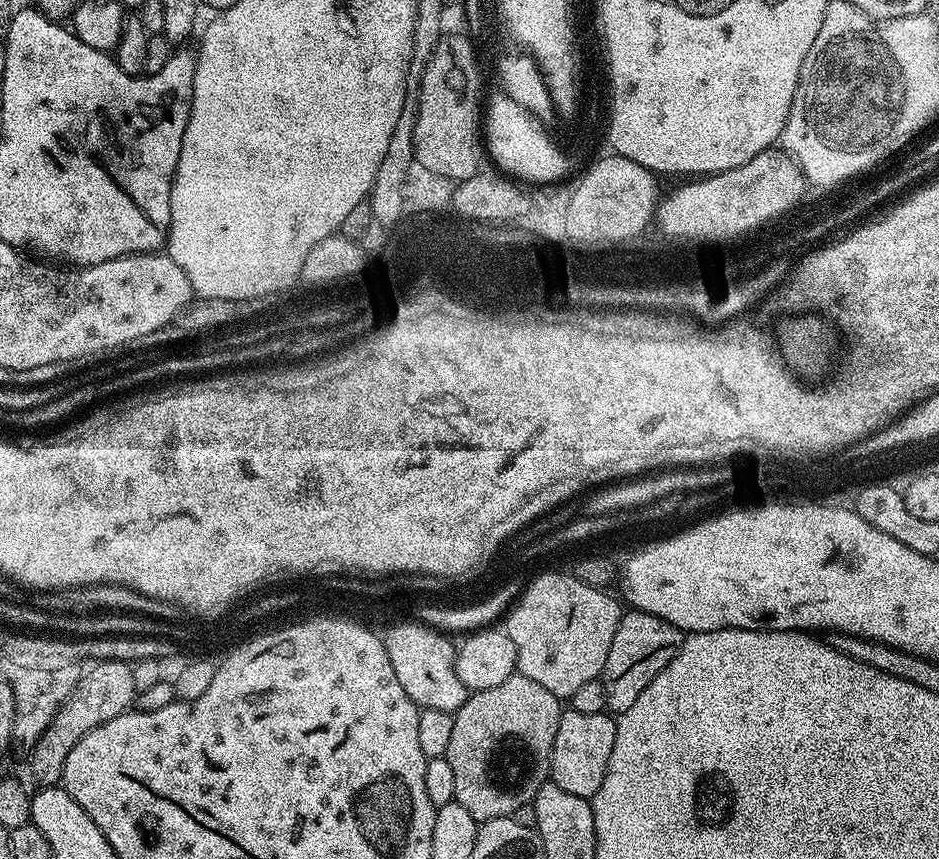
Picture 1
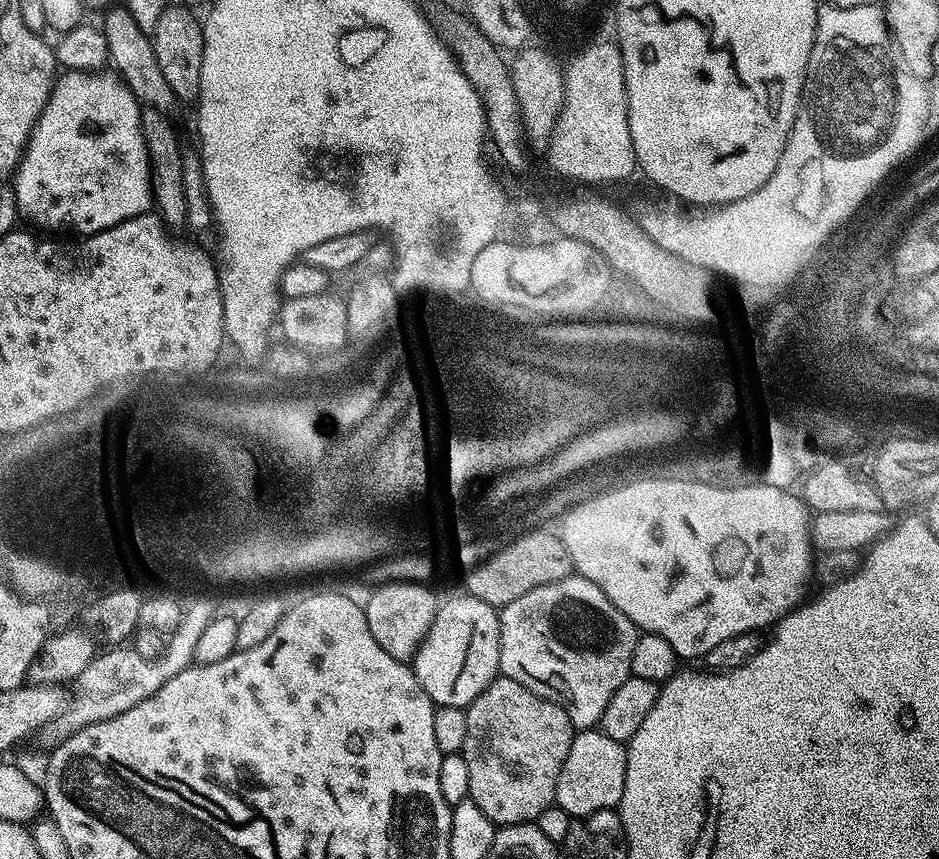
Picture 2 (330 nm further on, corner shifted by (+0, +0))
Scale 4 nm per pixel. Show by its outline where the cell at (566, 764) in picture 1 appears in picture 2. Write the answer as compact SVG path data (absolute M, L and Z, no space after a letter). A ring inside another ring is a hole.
M580 730L572 737L570 754L558 774L555 803L574 818L589 816L598 810L615 809L624 793L628 749L621 741L599 730Z

